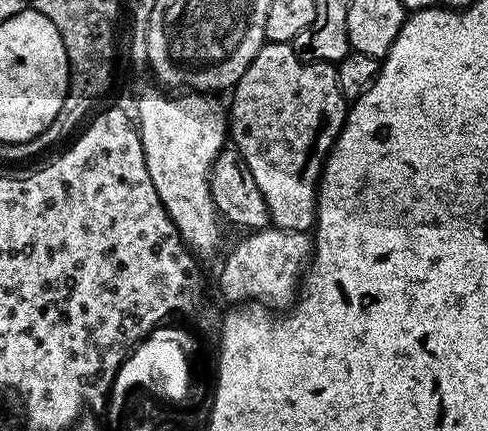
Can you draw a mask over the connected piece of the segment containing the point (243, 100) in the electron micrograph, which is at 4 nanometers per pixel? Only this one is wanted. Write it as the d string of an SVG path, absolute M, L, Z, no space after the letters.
M264 41L229 97L229 138L234 149L245 156L245 165L249 172L253 172L253 180L257 180L257 188L261 188L261 196L265 196L271 226L276 230L307 234L315 225L315 195L319 193L323 165L349 109L349 103L337 84L335 66L330 62L303 61L290 42Z

